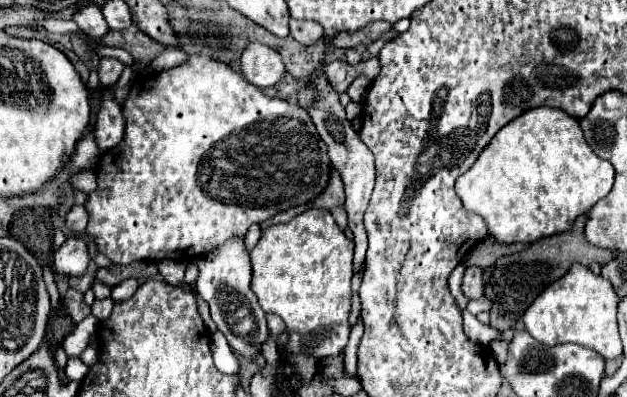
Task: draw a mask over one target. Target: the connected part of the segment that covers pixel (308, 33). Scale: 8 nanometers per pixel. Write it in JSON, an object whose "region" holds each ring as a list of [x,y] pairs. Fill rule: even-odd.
{"region":[[[290,18],[289,30],[291,37],[303,45],[311,45],[317,43],[325,33],[321,29],[321,25],[317,25],[313,20],[297,20]]]}

